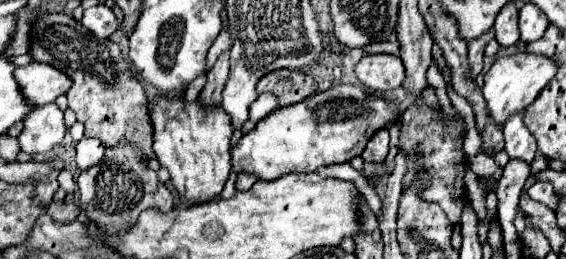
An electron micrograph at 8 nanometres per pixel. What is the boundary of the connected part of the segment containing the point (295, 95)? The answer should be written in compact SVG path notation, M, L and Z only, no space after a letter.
M273 70L257 82L257 94L275 94L279 106L289 106L317 94L317 82L299 70Z

